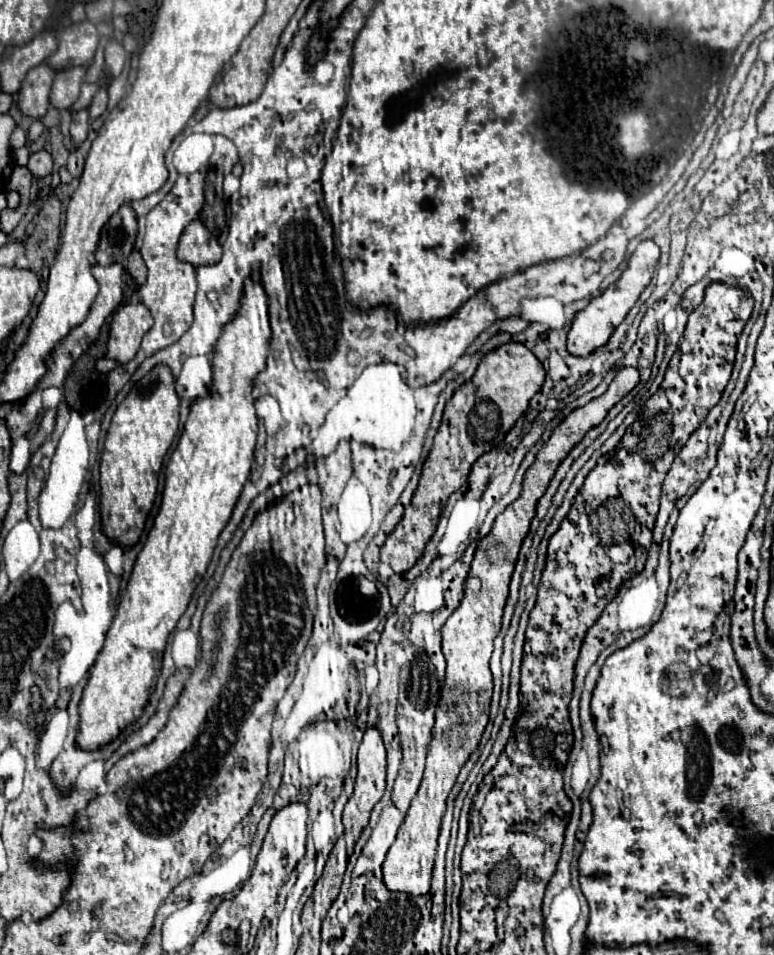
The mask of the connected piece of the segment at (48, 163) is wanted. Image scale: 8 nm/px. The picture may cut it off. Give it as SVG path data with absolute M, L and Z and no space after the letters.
M38 151L38 153L32 153L30 155L30 161L28 161L28 169L32 171L34 177L44 177L48 173L52 173L54 169L54 159L48 151Z

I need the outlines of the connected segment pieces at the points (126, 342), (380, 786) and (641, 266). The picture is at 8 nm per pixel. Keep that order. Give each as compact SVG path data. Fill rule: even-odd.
M142 303L120 305L112 317L106 357L122 365L130 361L140 349L140 341L152 329L152 325L154 319Z
M368 729L364 733L362 745L358 749L358 777L356 777L356 787L354 787L354 793L348 799L346 807L344 807L344 817L342 817L344 833L341 836L342 839L345 839L344 836L346 833L351 833L356 843L362 833L362 829L368 825L372 807L384 795L384 789L386 789L386 749L384 749L380 731L378 729Z
M646 239L636 247L636 251L632 253L632 257L628 261L628 269L622 273L622 277L614 285L610 285L600 297L594 297L586 309L576 313L572 327L570 327L570 333L568 333L568 351L572 355L588 357L596 349L608 345L614 329L624 321L628 311L636 305L640 293L648 287L658 261L660 261L660 249L654 241Z

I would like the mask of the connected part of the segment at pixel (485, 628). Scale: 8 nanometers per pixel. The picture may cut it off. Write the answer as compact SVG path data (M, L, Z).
M624 367L618 371L614 381L610 383L608 391L586 403L584 407L574 409L552 433L552 437L540 449L534 465L524 475L524 489L522 495L506 507L502 515L492 525L492 531L480 539L468 581L464 585L464 599L460 607L448 617L442 627L442 653L446 657L446 683L442 687L442 697L436 707L436 723L434 723L434 737L430 741L426 771L422 785L406 813L402 829L386 861L382 865L384 871L384 885L390 891L402 891L408 895L426 895L430 891L430 879L434 871L434 857L438 847L438 835L442 817L446 811L446 799L452 791L456 777L468 757L476 751L480 737L486 729L488 715L490 715L490 697L492 697L492 673L490 673L490 657L494 651L494 639L502 627L502 613L508 601L508 585L514 573L514 565L518 561L520 547L528 537L530 523L536 515L536 505L540 497L546 493L558 465L562 459L582 441L582 437L596 425L604 421L608 411L628 395L640 381L640 373L634 367Z

